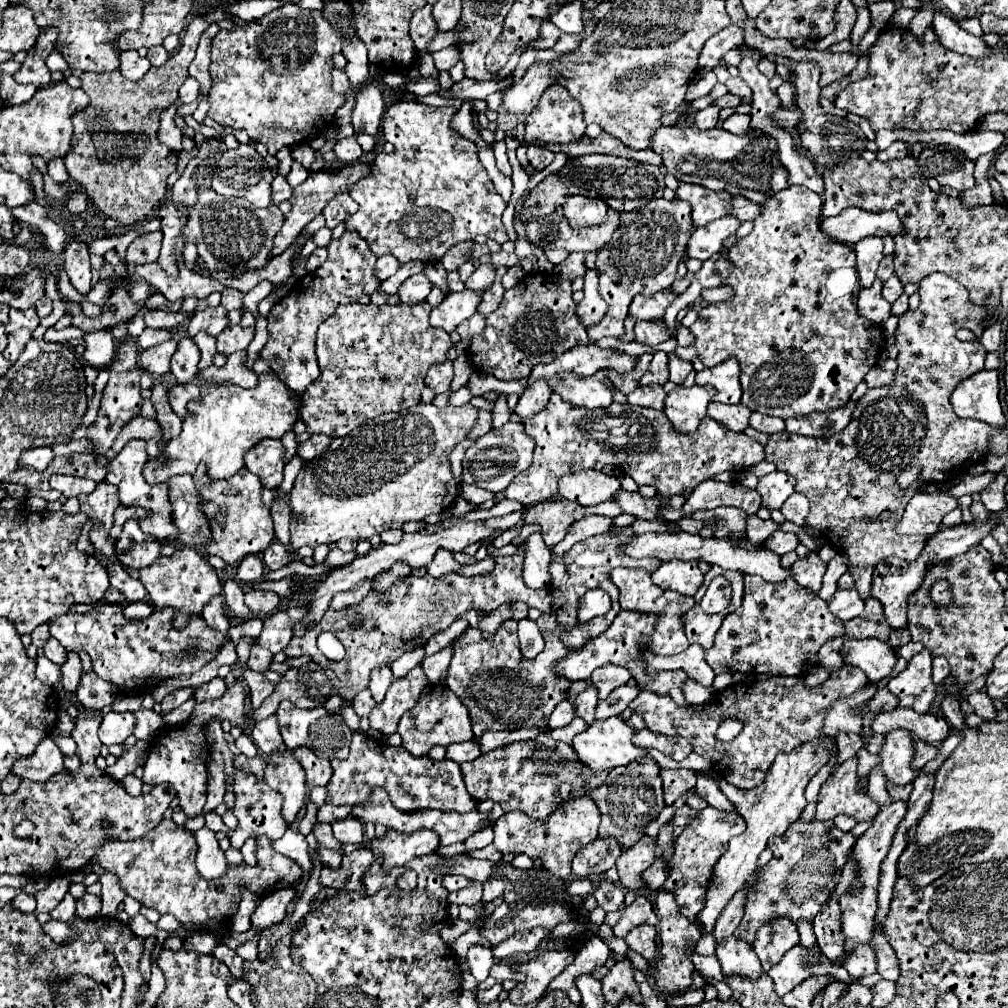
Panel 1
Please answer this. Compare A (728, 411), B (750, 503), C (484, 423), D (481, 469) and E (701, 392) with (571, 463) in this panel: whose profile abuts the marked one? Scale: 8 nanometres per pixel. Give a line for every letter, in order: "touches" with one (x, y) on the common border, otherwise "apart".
A: touches (723, 425)
B: touches (700, 483)
C: apart
D: touches (531, 456)
E: touches (676, 429)

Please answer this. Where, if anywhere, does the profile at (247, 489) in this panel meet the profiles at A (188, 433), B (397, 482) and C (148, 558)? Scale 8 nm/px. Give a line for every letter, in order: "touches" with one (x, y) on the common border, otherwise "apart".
A: touches (212, 478)
B: touches (268, 546)
C: apart

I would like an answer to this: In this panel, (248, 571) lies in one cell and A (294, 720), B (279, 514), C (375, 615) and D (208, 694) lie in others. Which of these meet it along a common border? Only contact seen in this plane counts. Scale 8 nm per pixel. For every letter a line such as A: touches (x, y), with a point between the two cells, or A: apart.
A: apart
B: apart
C: apart
D: apart

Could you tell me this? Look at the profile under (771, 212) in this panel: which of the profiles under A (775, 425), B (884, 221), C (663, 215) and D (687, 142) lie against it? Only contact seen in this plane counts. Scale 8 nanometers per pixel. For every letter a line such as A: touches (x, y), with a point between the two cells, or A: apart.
A: touches (768, 415)
B: touches (831, 237)
C: apart
D: touches (776, 192)

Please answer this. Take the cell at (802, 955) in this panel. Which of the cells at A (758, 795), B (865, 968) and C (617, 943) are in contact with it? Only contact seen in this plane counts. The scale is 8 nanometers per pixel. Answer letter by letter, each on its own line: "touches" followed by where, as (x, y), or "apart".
A: apart
B: touches (849, 973)
C: apart

